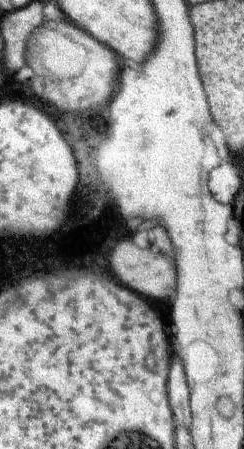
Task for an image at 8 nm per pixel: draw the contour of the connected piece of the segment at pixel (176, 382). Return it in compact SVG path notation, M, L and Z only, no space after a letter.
M173 352L169 374L167 377L169 392L169 406L173 413L175 426L189 428L192 423L190 410L190 392L186 381L184 364L178 355Z

